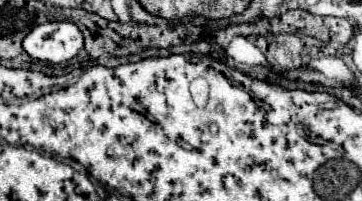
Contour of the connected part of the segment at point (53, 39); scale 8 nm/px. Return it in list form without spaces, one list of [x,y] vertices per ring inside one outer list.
[[[47,22],[33,28],[23,40],[23,50],[51,64],[67,62],[83,48],[83,34],[73,22]]]

